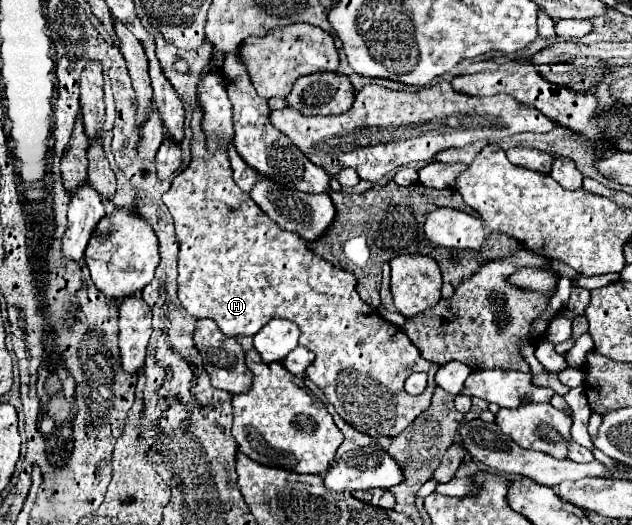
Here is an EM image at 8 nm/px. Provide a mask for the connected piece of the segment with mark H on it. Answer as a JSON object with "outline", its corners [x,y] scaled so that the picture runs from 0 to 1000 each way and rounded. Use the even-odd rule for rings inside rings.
{"outline":[[[316,206],[307,210],[304,217],[304,232],[301,232],[301,244],[304,244],[304,301],[301,301],[301,312],[294,324],[288,324],[269,362],[256,373],[259,389],[266,392],[272,415],[275,415],[275,430],[278,430],[278,450],[282,450],[282,461],[285,461],[285,480],[282,480],[282,568],[288,575],[288,583],[307,602],[307,606],[329,606],[329,610],[339,610],[345,617],[345,625],[358,636],[358,640],[402,640],[421,613],[427,613],[430,606],[453,606],[453,610],[462,610],[465,617],[472,617],[475,625],[475,659],[487,663],[491,670],[497,670],[497,690],[484,701],[484,712],[487,720],[506,735],[506,743],[516,750],[519,766],[532,777],[535,792],[541,792],[541,800],[547,808],[554,808],[557,815],[563,815],[566,823],[576,823],[589,834],[601,834],[601,830],[630,830],[642,811],[652,808],[652,800],[671,785],[677,773],[680,773],[680,758],[687,750],[687,739],[690,739],[690,728],[687,728],[687,712],[690,705],[696,701],[690,690],[677,690],[665,678],[665,667],[652,655],[652,648],[646,648],[646,640],[639,636],[636,625],[611,613],[601,594],[589,583],[582,583],[579,575],[573,575],[573,568],[566,564],[563,556],[563,530],[557,518],[551,514],[541,514],[541,510],[532,510],[525,507],[522,499],[516,499],[513,491],[506,491],[503,484],[497,484],[484,457],[478,457],[475,450],[462,446],[462,442],[453,442],[453,438],[443,438],[437,430],[437,423],[430,423],[399,381],[392,381],[389,370],[383,370],[383,362],[373,354],[370,339],[367,339],[367,316],[361,309],[361,297],[358,293],[329,293],[323,290],[323,251],[316,248]],[[652,709],[674,709],[677,712],[677,739],[661,750],[661,754],[649,754],[642,743],[639,743],[639,724],[652,712]]]}

